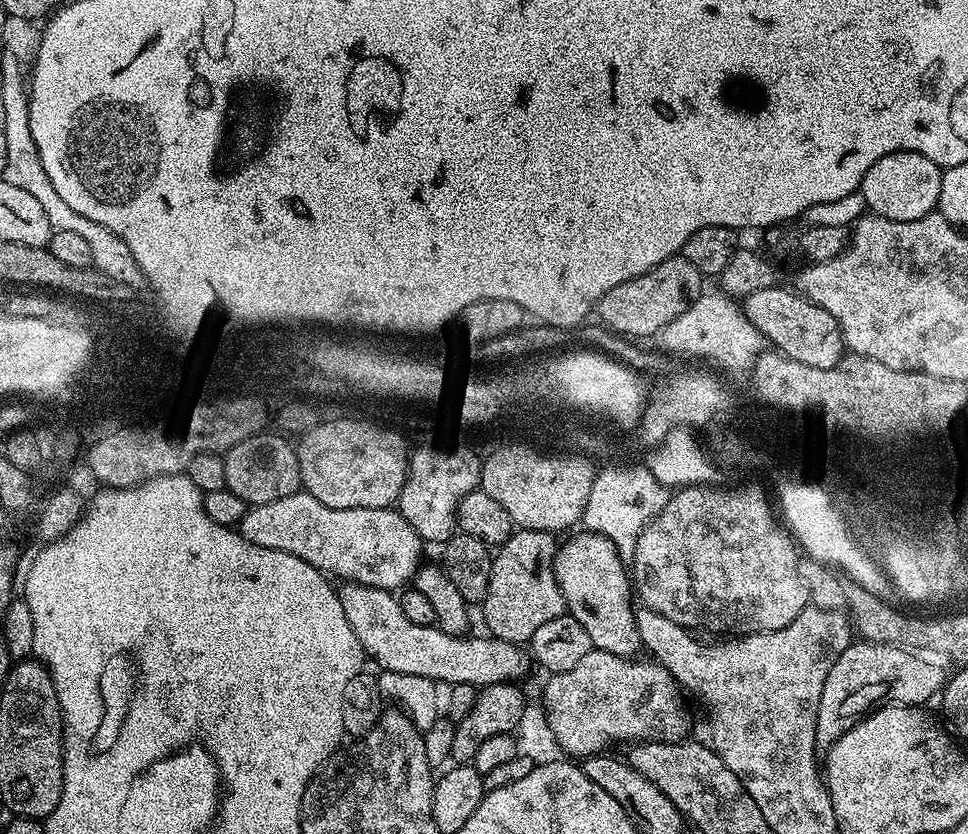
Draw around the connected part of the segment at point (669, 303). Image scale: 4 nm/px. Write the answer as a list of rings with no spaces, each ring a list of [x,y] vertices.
[[[677,254],[666,258],[666,262],[658,262],[658,266],[646,270],[646,274],[638,274],[638,278],[630,278],[630,282],[618,282],[614,290],[606,290],[594,312],[597,317],[600,315],[598,320],[601,325],[619,336],[655,337],[701,295],[700,280],[702,273],[694,266],[694,262],[686,262],[683,254]]]

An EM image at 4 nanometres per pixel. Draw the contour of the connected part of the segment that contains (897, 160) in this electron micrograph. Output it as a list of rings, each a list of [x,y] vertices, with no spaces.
[[[895,152],[878,158],[866,170],[858,196],[868,203],[869,213],[894,222],[910,222],[927,216],[940,202],[940,165],[930,162],[921,152]]]

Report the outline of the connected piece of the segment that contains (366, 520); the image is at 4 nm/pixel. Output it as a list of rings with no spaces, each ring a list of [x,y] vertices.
[[[303,490],[286,498],[278,498],[278,502],[251,505],[240,519],[238,531],[254,546],[294,554],[296,560],[305,560],[311,568],[316,568],[329,577],[341,576],[339,579],[344,582],[389,590],[403,589],[415,577],[416,569],[422,563],[420,555],[423,554],[424,548],[426,549],[425,541],[420,539],[414,526],[410,526],[410,522],[406,522],[406,518],[402,518],[402,514],[395,507],[338,510],[322,506],[318,498]]]

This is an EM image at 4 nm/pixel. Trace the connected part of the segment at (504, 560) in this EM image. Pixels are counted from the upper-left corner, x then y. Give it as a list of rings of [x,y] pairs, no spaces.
[[[516,530],[492,558],[490,586],[482,601],[484,624],[497,640],[531,641],[534,630],[550,622],[550,618],[565,615],[562,590],[552,569],[558,540],[553,533]]]

